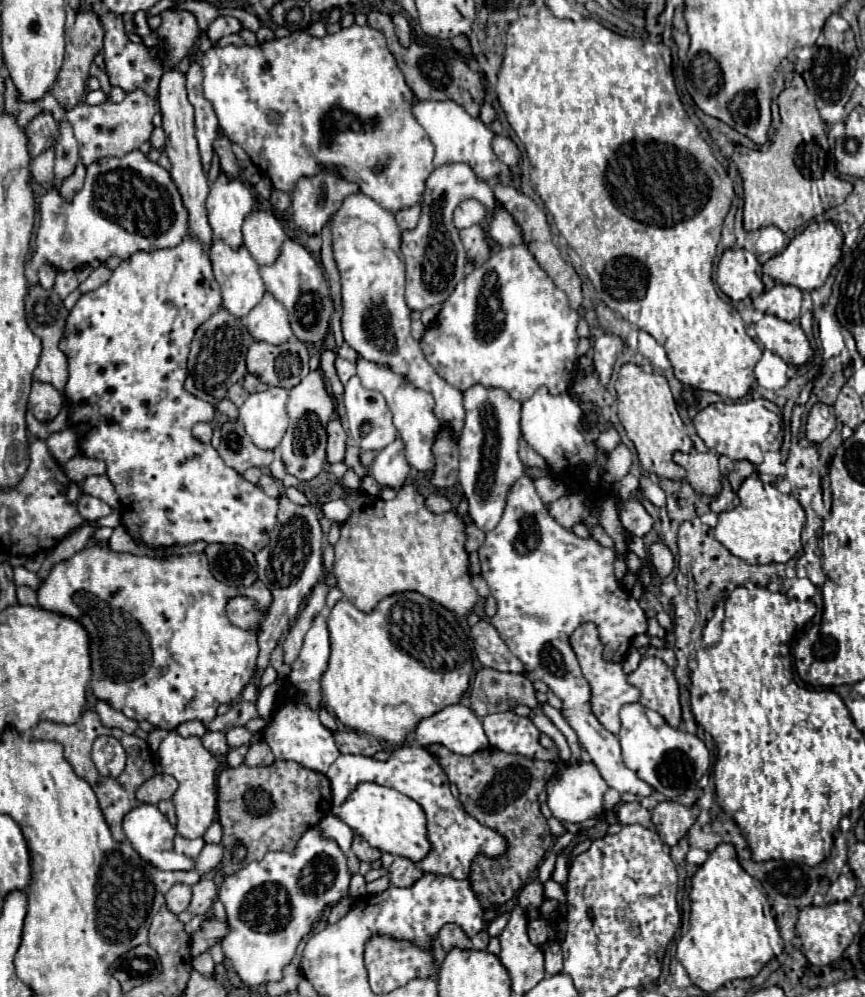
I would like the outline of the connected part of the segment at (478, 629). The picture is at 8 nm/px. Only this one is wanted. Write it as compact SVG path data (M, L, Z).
M480 620L472 626L472 640L482 666L498 672L522 672L522 662L508 650L498 630L488 620Z

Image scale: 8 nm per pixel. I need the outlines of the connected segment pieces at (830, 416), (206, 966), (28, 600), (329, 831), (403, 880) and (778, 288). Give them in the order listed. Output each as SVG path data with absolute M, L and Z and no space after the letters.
M816 402L808 414L808 422L806 422L806 436L810 442L824 442L830 432L836 428L836 416L832 412L830 406Z
M202 952L202 954L198 954L198 956L194 956L192 958L192 966L198 970L198 972L202 972L202 974L214 974L214 960L212 960L212 956L210 956L210 952Z
M20 586L16 590L16 594L18 594L18 602L20 604L30 604L30 606L36 606L38 604L36 602L36 592L32 588L28 588L28 586Z
M328 812L328 814L320 820L318 830L320 830L320 834L322 834L324 838L334 840L334 842L342 848L342 852L348 852L348 850L350 850L354 832L352 832L352 828L350 828L344 820L340 820L338 816L334 816L332 812Z
M396 858L390 866L390 884L394 886L410 886L416 882L424 872L408 858Z
M776 284L772 290L756 296L752 300L754 308L778 316L780 320L792 322L800 318L800 306L802 306L802 292L796 286L788 284Z

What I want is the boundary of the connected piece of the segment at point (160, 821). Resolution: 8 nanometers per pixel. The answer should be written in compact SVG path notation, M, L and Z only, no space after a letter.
M138 804L124 816L124 832L134 850L146 858L150 864L158 866L160 870L190 870L194 866L192 858L174 852L174 838L176 828L168 822L168 818L154 806L154 804Z

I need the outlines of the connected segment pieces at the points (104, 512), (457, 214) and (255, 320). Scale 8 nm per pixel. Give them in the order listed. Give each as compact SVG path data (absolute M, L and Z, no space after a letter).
M82 496L78 500L78 512L84 520L96 520L96 518L102 518L102 516L108 516L112 514L112 508L102 502L100 498L94 498L94 496Z
M468 198L468 200L462 200L458 204L458 208L454 210L454 226L458 230L462 230L462 228L468 228L472 224L482 222L484 216L486 216L486 208L478 200Z
M270 292L250 310L244 318L254 340L266 340L270 344L282 344L292 336L286 308Z

